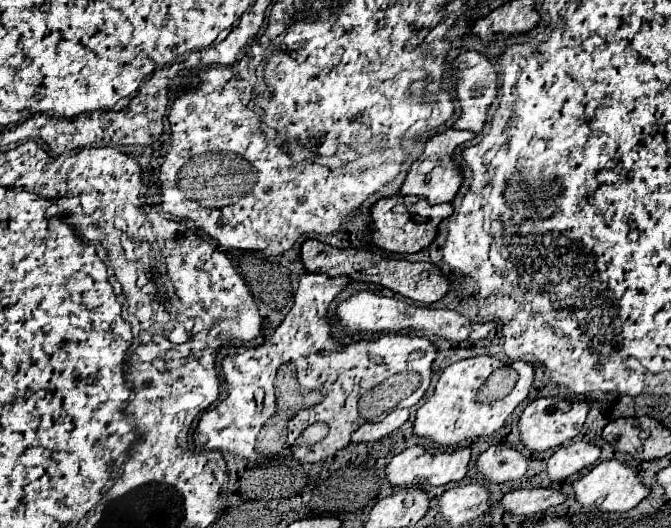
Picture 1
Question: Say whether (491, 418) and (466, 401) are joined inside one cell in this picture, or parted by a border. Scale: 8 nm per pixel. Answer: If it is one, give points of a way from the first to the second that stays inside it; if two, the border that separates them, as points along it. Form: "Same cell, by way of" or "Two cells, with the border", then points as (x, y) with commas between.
Same cell, by way of (489, 423)

